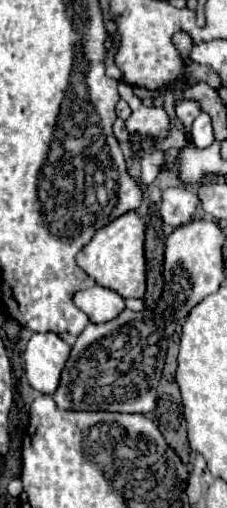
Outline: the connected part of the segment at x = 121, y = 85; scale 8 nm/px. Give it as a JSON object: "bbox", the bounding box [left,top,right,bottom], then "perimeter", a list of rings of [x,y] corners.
{"bbox":[118,81,170,139],"perimeter":[[[118,81],[118,93],[120,97],[130,103],[134,109],[130,119],[126,121],[128,133],[139,132],[147,136],[147,139],[162,139],[168,135],[170,119],[162,107],[144,107],[142,101],[132,93],[132,87],[124,81]]]}

